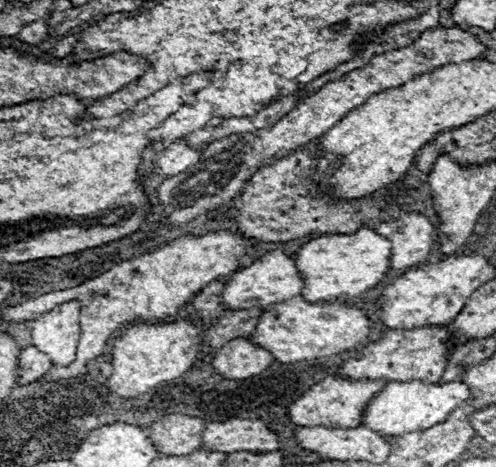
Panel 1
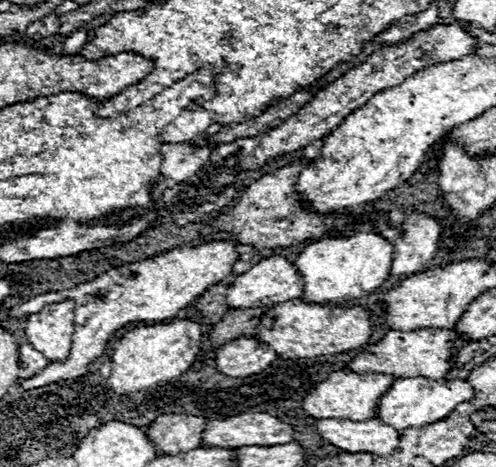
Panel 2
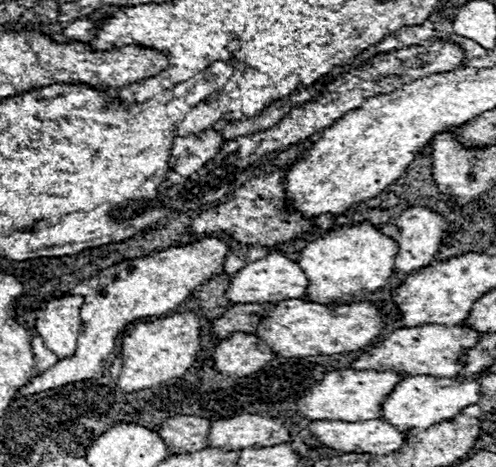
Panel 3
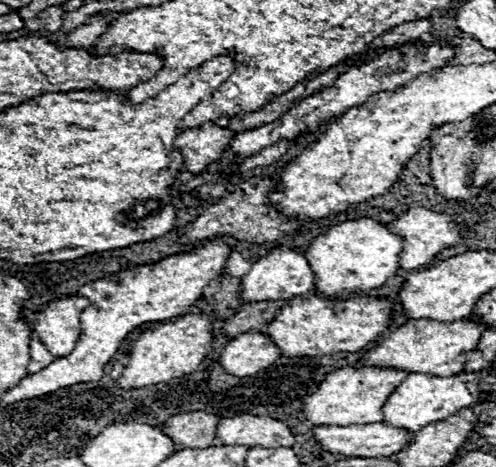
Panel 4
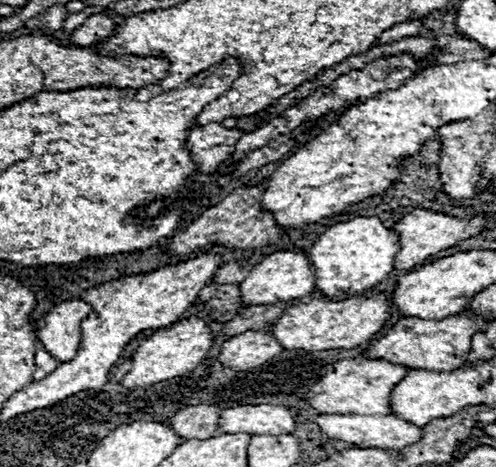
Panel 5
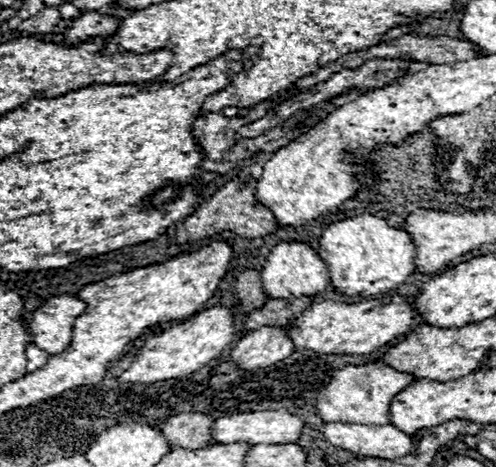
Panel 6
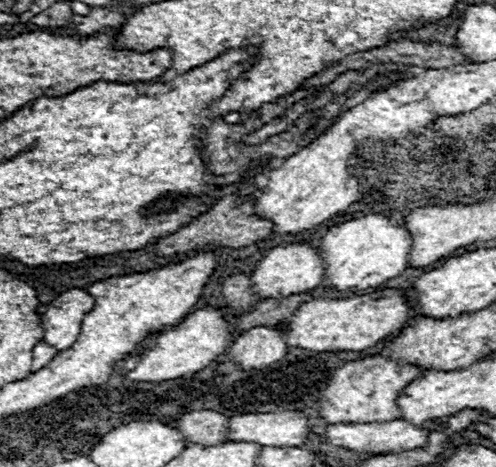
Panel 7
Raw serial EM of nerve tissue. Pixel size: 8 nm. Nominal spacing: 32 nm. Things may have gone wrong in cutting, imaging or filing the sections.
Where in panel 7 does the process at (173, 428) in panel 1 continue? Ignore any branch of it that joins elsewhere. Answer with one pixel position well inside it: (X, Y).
(212, 428)

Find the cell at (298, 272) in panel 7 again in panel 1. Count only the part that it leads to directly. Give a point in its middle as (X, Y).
(273, 278)

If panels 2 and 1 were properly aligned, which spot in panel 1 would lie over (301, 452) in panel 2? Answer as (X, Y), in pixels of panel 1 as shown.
(289, 459)

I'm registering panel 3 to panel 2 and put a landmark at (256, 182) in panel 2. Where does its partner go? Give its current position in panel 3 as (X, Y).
(252, 180)

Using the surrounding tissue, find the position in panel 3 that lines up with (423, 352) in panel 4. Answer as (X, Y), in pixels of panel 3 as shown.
(426, 353)

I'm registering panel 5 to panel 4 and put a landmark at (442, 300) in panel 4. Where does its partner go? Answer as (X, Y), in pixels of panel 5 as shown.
(428, 299)

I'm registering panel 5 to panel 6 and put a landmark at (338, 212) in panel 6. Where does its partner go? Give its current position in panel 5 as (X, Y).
(342, 214)

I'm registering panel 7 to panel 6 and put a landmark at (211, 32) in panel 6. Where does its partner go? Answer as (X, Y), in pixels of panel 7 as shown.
(207, 33)

